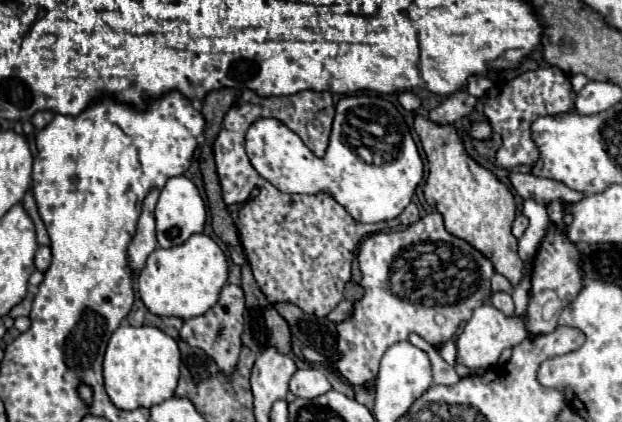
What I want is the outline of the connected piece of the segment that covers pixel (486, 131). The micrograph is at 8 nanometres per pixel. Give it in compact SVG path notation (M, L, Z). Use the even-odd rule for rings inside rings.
M472 121L468 133L472 137L476 137L476 139L488 139L490 137L490 131L492 131L492 127L490 127L488 121Z

